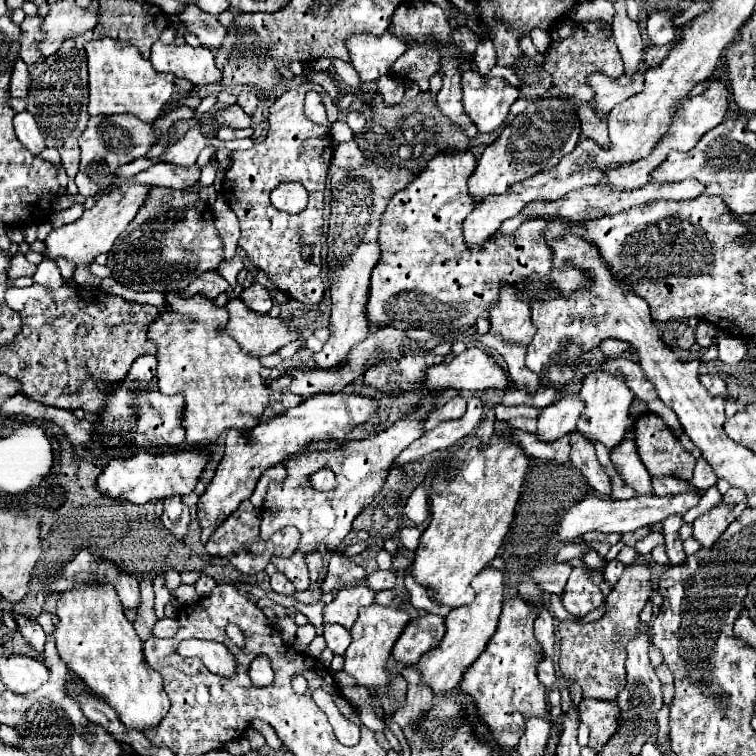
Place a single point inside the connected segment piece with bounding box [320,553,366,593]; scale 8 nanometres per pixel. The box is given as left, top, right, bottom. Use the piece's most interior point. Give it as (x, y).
(341, 571)

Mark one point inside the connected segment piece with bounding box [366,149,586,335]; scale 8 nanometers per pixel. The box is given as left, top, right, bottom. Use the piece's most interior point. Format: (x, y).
(427, 278)

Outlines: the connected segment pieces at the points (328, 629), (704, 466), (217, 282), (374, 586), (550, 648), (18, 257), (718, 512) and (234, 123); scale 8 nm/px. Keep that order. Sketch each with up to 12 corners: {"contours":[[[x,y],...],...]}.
{"contours":[[[324,625],[324,639],[334,655],[344,655],[350,631]],[[698,457],[688,483],[698,489],[710,487],[710,465]],[[216,271],[202,273],[184,297],[204,291],[210,299],[228,291],[228,285]],[[376,571],[366,577],[372,591],[392,589],[396,585],[394,571]],[[544,607],[534,621],[546,655],[554,653],[554,617]],[[24,253],[13,255],[8,275],[18,279],[34,275],[36,265],[26,261]],[[720,501],[692,525],[692,537],[712,545],[736,519],[736,503]],[[240,105],[214,113],[210,129],[200,129],[204,137],[216,137],[220,127],[248,129],[252,119]]]}

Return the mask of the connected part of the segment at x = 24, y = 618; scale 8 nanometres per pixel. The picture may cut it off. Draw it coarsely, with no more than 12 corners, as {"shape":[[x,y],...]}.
{"shape":[[14,613],[18,631],[38,653],[46,633],[28,615]]}

